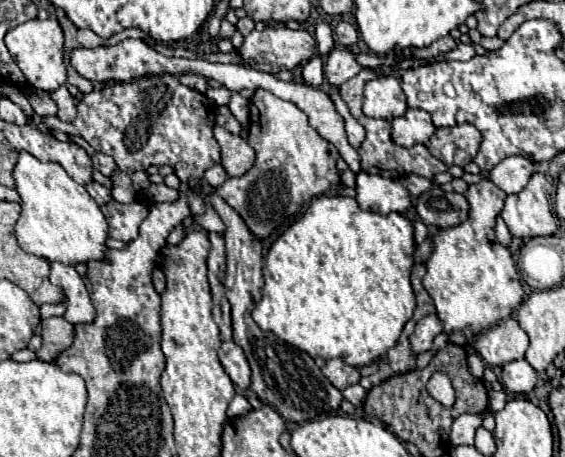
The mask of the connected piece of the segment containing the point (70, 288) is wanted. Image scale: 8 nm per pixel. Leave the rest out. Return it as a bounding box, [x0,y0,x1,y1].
[49,263,95,325]

